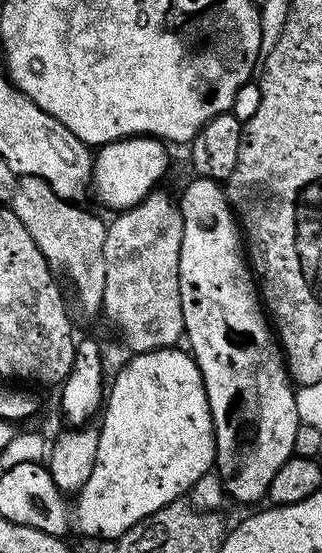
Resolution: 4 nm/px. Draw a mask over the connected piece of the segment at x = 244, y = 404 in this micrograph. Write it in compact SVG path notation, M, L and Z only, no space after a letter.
M202 178L192 179L192 184L183 192L181 196L181 207L183 209L183 233L181 234L181 262L179 263L179 289L181 290L181 314L183 315L183 330L185 333L185 344L190 355L195 357L195 364L199 368L199 373L205 386L205 394L209 402L209 410L213 418L215 427L215 462L220 480L226 495L239 504L255 504L260 499L266 497L269 486L273 482L273 474L285 466L285 462L290 460L295 447L293 438L297 438L297 430L301 423L297 402L295 401L296 389L293 381L287 374L287 366L283 358L280 345L273 335L272 325L265 315L264 305L257 291L257 280L253 275L248 257L245 255L244 245L241 243L241 228L237 223L237 217L232 209L231 201L228 200L224 185L218 180L204 180Z

